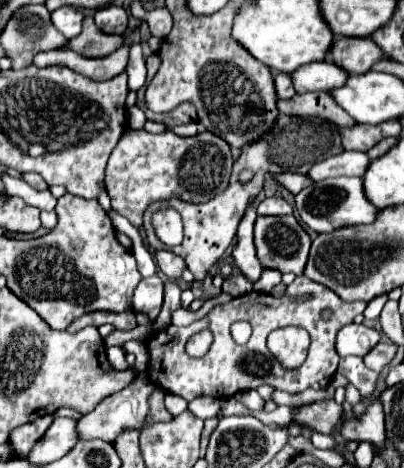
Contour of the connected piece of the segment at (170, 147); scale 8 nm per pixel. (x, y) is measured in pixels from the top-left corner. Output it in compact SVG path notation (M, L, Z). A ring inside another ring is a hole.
M128 130L112 150L104 184L112 200L112 208L126 216L136 228L142 226L144 210L160 198L182 198L186 202L206 202L228 186L232 172L230 146L212 132L192 138L180 138L172 130L150 134L146 130Z

